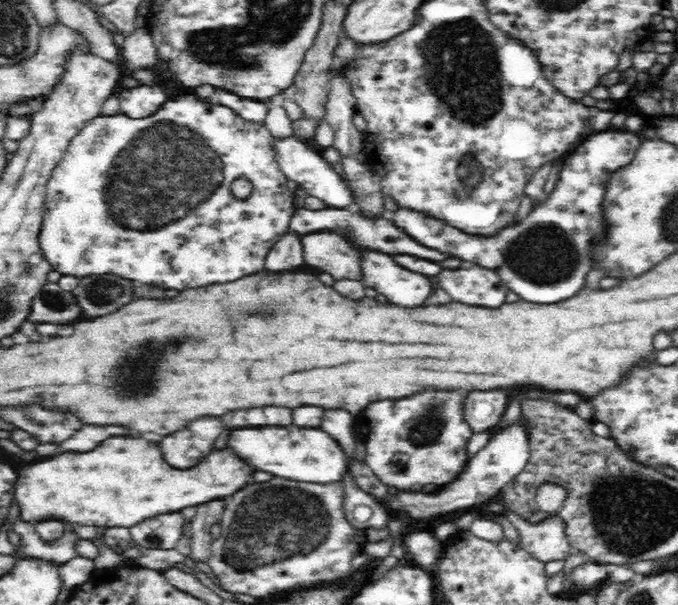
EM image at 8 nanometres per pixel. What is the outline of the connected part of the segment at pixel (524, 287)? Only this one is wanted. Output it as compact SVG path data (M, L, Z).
M602 132L602 134L590 135L588 139L577 145L564 158L566 164L562 168L560 182L555 190L548 196L543 198L542 204L536 206L530 216L520 222L514 228L506 228L502 230L498 236L494 238L484 238L484 236L470 236L462 230L452 228L450 224L442 222L442 220L434 220L434 218L426 218L426 216L418 216L418 212L406 212L400 210L398 212L388 212L392 217L395 226L406 230L412 238L416 238L420 244L426 244L428 248L438 248L442 252L448 252L456 258L462 260L470 260L476 262L484 268L496 270L500 274L500 278L506 282L506 286L510 290L514 290L516 294L520 294L524 300L528 302L538 302L538 304L552 304L552 302L560 302L568 296L574 296L586 278L586 272L593 268L591 256L589 255L589 242L603 233L603 214L601 204L606 190L606 182L610 180L610 174L616 172L622 166L634 159L636 151L640 146L640 138L632 132Z

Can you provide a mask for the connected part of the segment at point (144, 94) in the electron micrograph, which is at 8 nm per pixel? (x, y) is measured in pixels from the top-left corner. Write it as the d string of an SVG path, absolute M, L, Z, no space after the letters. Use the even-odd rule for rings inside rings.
M140 86L140 88L126 90L122 94L117 92L116 97L120 102L120 112L128 118L138 120L156 114L170 96L166 96L166 92L162 92L156 86Z

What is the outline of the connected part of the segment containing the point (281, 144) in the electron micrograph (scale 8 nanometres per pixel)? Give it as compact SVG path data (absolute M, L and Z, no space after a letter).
M293 134L287 137L272 137L270 144L275 160L278 162L278 169L286 179L298 184L298 194L316 197L334 209L354 209L352 204L354 199L346 187L345 180L336 174L332 166L324 161L316 150L310 150L309 143Z

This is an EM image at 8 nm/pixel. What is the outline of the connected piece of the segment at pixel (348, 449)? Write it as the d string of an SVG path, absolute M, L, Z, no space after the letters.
M326 410L322 416L320 428L340 444L340 448L346 454L348 468L352 468L352 462L356 458L356 440L352 434L352 414L348 414L346 410Z

